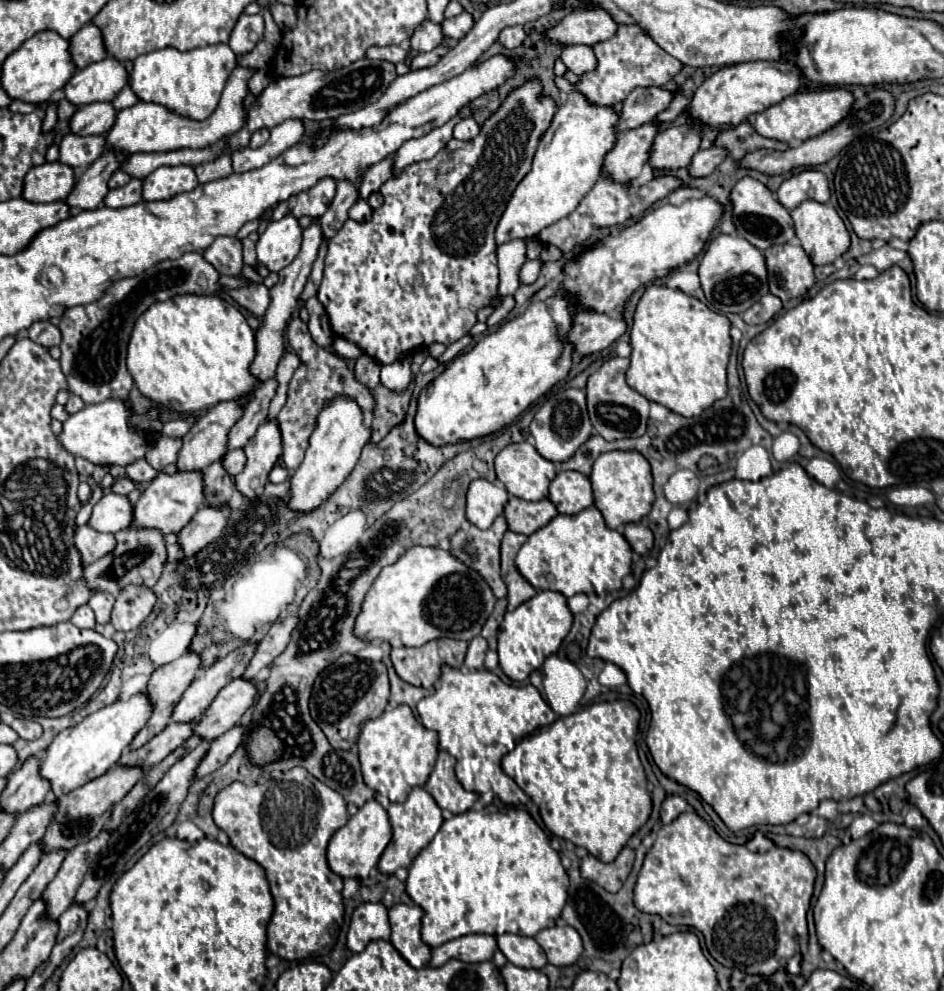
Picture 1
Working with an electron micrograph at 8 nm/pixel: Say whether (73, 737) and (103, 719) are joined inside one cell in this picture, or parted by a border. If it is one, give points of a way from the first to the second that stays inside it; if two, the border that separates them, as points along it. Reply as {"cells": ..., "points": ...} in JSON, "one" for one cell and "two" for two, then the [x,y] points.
{"cells":"one","points":[[91,733]]}

